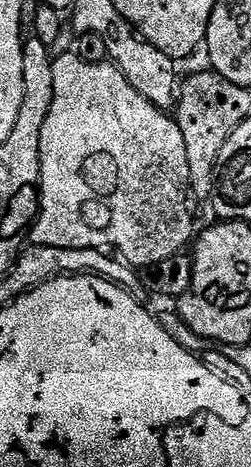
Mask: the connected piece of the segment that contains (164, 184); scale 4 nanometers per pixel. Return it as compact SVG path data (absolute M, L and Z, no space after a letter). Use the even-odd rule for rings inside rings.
M68 51L53 60L53 107L49 107L49 119L41 127L41 171L39 172L39 216L29 230L31 245L45 247L65 247L71 253L99 253L103 261L123 262L131 269L145 271L158 268L158 265L170 257L178 257L188 248L192 240L191 209L187 206L189 198L189 178L187 176L187 156L185 155L184 136L181 127L170 112L153 107L145 95L133 91L133 83L117 66L104 63L85 63L74 52Z

